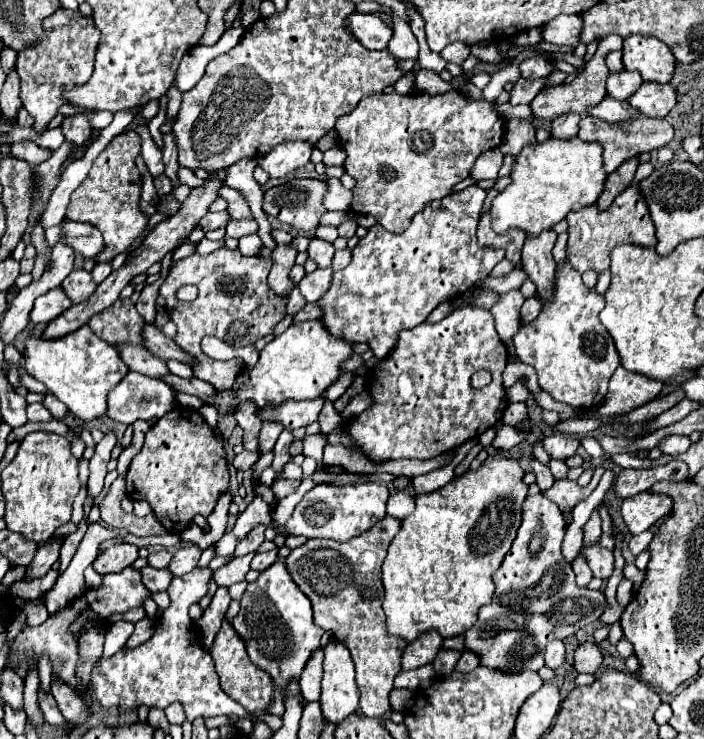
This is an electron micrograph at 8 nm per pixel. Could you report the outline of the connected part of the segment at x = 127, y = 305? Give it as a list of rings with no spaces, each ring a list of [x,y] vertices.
[[[118,298],[112,306],[104,308],[88,322],[92,332],[110,344],[140,344],[142,324],[144,318],[136,312],[128,298]]]

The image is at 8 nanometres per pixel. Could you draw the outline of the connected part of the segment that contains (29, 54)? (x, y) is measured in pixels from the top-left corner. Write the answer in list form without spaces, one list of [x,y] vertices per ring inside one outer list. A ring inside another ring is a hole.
[[[58,8],[54,14],[44,18],[42,22],[44,34],[30,46],[18,50],[18,60],[16,60],[16,70],[20,74],[20,98],[24,108],[34,116],[34,126],[36,130],[44,130],[48,122],[58,114],[58,108],[64,104],[60,102],[60,94],[64,90],[70,90],[76,86],[76,82],[86,82],[88,74],[92,74],[92,46],[96,46],[96,30],[92,30],[92,18],[82,16],[78,10],[66,10]]]

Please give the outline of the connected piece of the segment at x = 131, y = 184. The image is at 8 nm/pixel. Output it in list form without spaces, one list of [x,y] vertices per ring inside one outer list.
[[[124,132],[116,136],[94,160],[86,180],[72,192],[70,206],[66,212],[66,218],[76,222],[88,222],[96,226],[104,240],[106,248],[96,262],[110,262],[120,252],[128,250],[130,244],[144,232],[148,224],[148,216],[140,212],[140,188],[136,186],[136,178],[140,178],[140,170],[134,164],[134,158],[140,154],[140,138],[136,132]]]

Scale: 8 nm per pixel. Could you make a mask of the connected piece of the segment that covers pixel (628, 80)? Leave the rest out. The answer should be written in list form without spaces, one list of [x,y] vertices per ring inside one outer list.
[[[620,70],[620,72],[608,72],[608,80],[606,80],[606,90],[612,98],[616,100],[624,100],[628,98],[628,94],[632,94],[632,90],[636,90],[636,86],[640,86],[642,78],[638,72],[630,72],[630,70]]]

